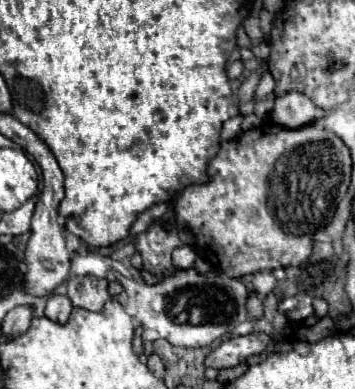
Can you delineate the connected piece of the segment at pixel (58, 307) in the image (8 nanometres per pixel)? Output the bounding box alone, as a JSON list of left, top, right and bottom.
[46,294,72,324]

